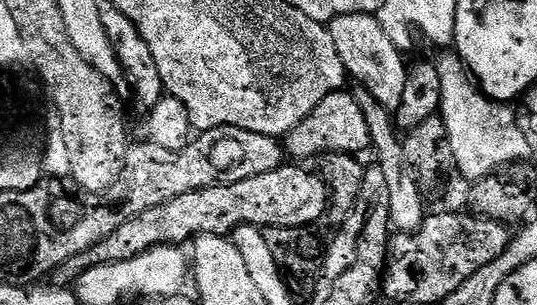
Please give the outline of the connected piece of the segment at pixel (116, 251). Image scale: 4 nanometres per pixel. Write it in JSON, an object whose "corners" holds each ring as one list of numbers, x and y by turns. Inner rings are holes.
{"corners":[[283,165,272,169,272,173,264,173,260,177,248,177,248,181,236,181,236,185,224,185,223,187,209,187,208,189,200,189,199,191,193,191,192,193,184,193,180,197,176,197,172,201,168,201,164,205,156,205,156,209,148,209,144,213,140,213,136,217,132,217,132,221,124,221,124,225,120,225,120,229,115,229,113,233,108,233,108,237,104,237,104,241,100,241,96,245,89,247,84,253,80,253,76,257,72,257,68,261,64,261,52,272,52,279,59,287,69,288,71,285,77,284,78,278,85,273,88,269,92,269,96,265,108,265,109,263,115,263,116,261,122,261,124,259,131,259,132,257,139,255,140,253,157,247,159,245,186,245,191,242,195,237,199,235,225,235,229,236,232,231,236,230,238,226,244,226,246,224,254,227,265,229,268,227,304,227,309,228,310,223,314,223,318,218,325,216,330,209,330,190,326,188,325,181,319,177,313,170,307,169,302,165]]}

